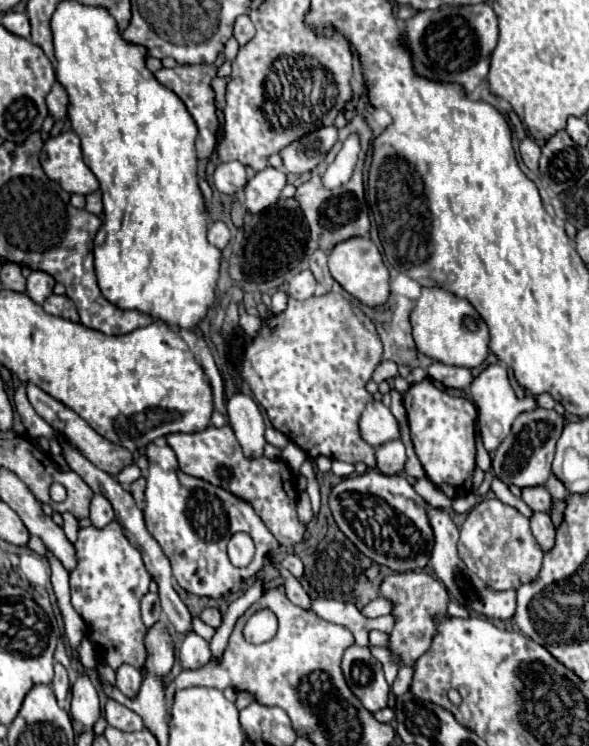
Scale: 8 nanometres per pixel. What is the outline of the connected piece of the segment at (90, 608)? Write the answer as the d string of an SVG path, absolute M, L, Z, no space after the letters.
M110 521L102 529L94 525L80 529L74 547L78 563L70 573L72 607L88 625L86 637L96 647L98 663L110 665L114 671L120 665L142 669L146 625L140 619L140 601L148 593L152 577L142 563L140 551L130 545L118 521Z

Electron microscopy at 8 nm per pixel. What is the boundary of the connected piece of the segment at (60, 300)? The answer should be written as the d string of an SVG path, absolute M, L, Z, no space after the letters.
M50 295L44 303L42 303L44 311L50 313L50 315L56 315L56 317L64 317L68 321L78 321L78 313L76 313L76 307L74 303L66 297L66 295Z

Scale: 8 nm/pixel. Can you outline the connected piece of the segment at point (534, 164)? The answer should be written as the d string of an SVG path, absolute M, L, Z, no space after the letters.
M526 137L520 141L520 157L524 161L524 165L530 171L538 171L538 159L540 159L540 147L536 145L534 139Z

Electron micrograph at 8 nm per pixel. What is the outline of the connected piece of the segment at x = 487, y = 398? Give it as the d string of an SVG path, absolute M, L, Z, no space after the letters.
M492 363L488 365L478 377L472 379L470 387L468 387L470 399L474 401L476 409L478 409L478 429L484 441L484 447L492 453L496 449L496 445L500 445L500 441L504 441L504 437L508 435L508 429L512 427L512 421L522 413L522 411L530 411L536 407L536 401L532 397L524 397L518 399L510 387L508 375L506 375L506 367L502 367L500 363Z

